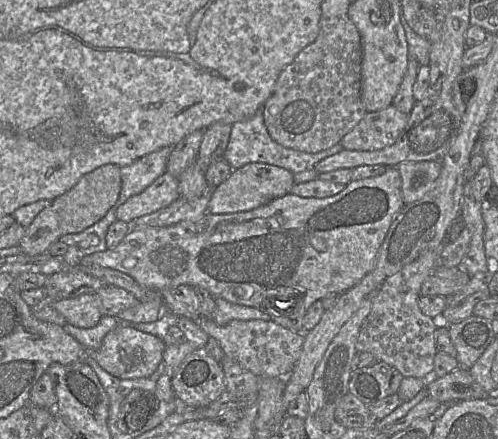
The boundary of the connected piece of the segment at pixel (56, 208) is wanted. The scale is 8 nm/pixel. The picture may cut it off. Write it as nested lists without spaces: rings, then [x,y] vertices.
[[[115,164],[102,165],[90,173],[83,175],[78,183],[69,191],[51,201],[26,227],[25,234],[19,243],[22,253],[35,256],[48,252],[49,247],[60,240],[63,235],[79,233],[101,220],[116,205],[122,187],[120,166]]]

